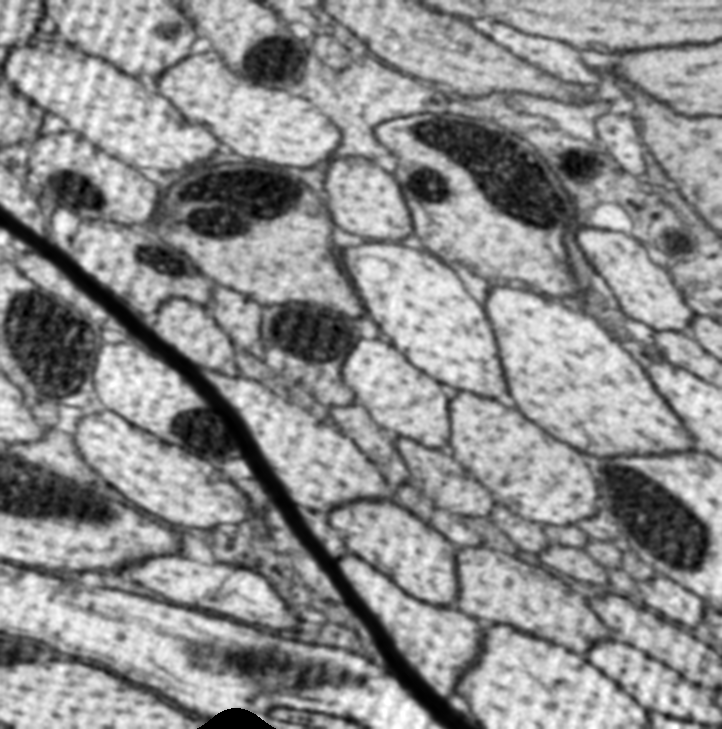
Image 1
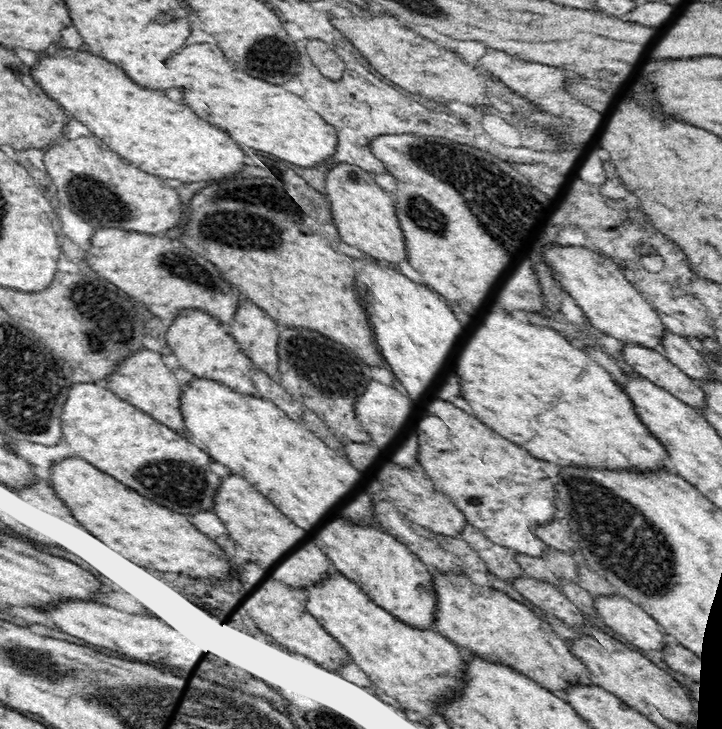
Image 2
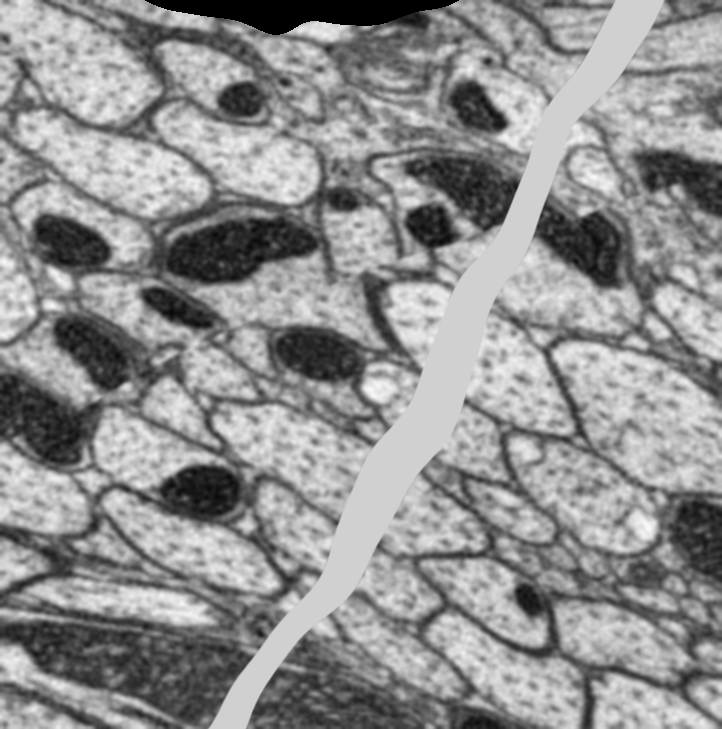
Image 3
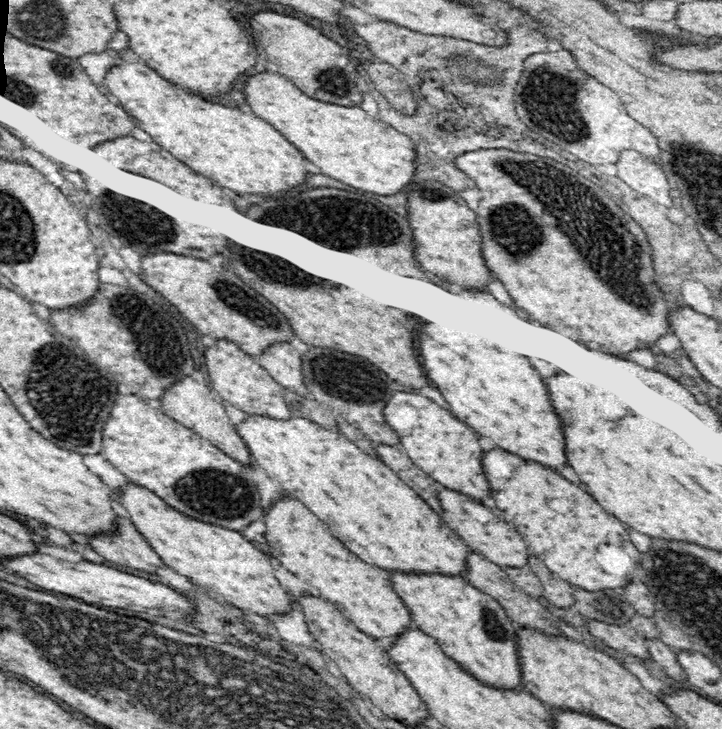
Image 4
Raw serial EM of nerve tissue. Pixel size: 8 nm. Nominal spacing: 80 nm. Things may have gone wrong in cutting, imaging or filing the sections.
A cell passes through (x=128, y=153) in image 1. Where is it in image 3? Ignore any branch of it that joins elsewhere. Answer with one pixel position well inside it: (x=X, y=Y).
(x=155, y=183)

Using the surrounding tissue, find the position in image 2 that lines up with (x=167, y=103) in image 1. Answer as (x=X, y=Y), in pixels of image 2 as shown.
(x=181, y=110)

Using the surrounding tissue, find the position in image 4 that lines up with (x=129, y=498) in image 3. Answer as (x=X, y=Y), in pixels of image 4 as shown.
(x=134, y=488)

